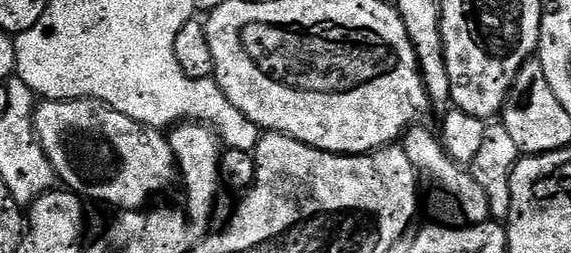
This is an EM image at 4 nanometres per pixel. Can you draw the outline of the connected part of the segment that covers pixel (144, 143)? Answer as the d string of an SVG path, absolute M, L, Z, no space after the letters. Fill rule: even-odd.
M90 98L42 101L33 114L33 124L38 144L52 164L56 177L70 191L89 202L106 202L109 206L119 206L117 208L122 211L140 211L149 194L168 182L169 169L172 171L175 166L168 139L160 129L142 126L131 120L131 116L123 116L123 112L115 112L115 108L92 102Z

